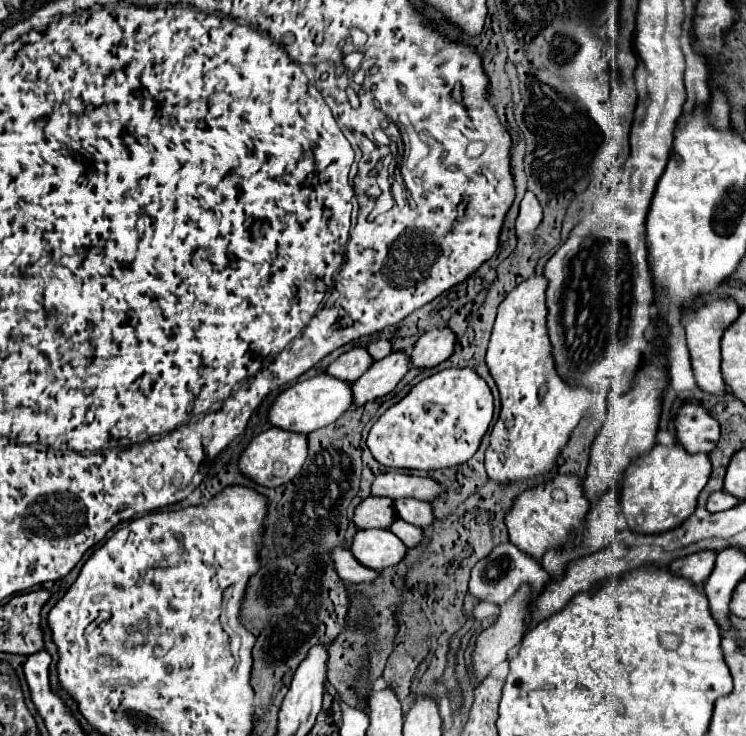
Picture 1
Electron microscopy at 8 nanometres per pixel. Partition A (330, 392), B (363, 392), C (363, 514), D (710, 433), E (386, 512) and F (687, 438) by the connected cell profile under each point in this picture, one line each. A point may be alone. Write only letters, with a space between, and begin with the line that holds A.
A
B
C E
D F

